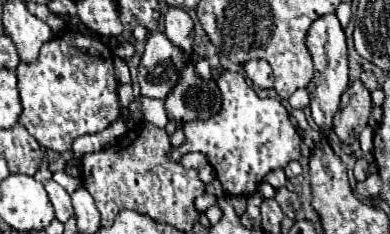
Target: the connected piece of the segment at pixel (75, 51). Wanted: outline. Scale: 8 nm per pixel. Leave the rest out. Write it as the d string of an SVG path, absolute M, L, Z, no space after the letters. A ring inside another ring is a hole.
M63 31L41 47L37 63L19 63L17 79L23 105L19 123L41 147L69 151L77 137L103 131L121 115L113 53L97 37Z

